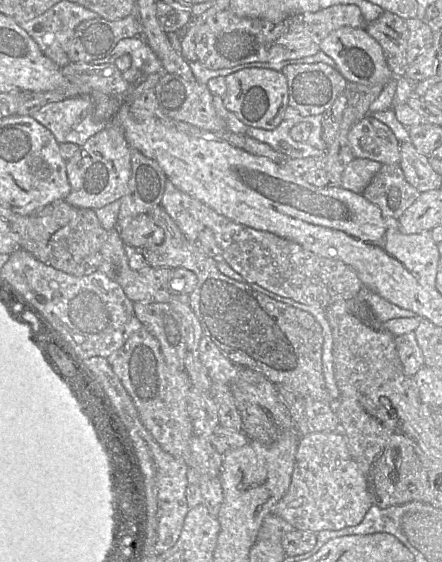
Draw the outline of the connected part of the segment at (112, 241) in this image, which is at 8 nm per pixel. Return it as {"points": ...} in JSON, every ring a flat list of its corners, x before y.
{"points":[[114,228,108,231,107,238,100,249,102,263,99,269,110,279,117,282,124,290,127,297,133,301,142,302,169,302,172,294,169,290,169,276,171,267,148,267,142,270,133,270,129,265,129,251,122,240,119,229]]}

